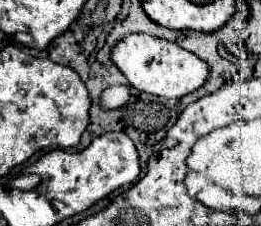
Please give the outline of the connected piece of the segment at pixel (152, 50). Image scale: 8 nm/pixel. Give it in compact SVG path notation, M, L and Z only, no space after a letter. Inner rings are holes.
M128 35L112 49L114 65L124 73L132 87L138 91L166 97L166 99L180 99L208 81L210 67L206 61L196 57L182 47L168 43L164 39L156 39L150 35Z

